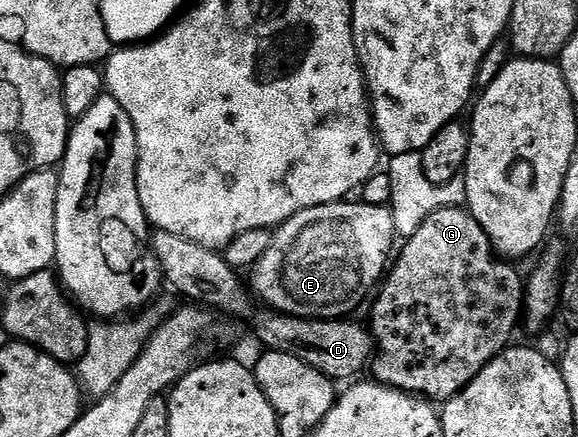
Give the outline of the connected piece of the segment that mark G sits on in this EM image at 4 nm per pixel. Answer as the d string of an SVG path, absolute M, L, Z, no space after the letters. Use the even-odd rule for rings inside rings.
M451 206L433 212L402 245L399 259L386 271L370 303L369 329L377 353L369 363L369 374L383 386L442 404L460 394L489 362L508 349L507 341L521 322L525 278L495 253L487 233L466 208Z

